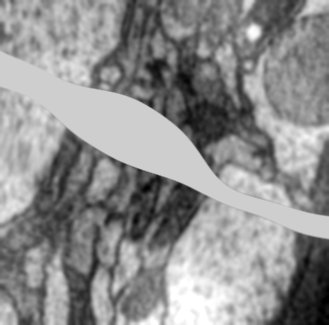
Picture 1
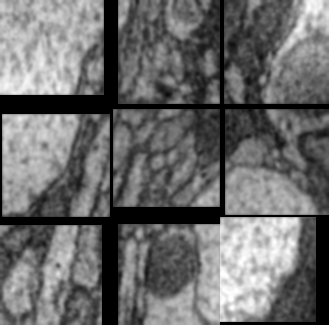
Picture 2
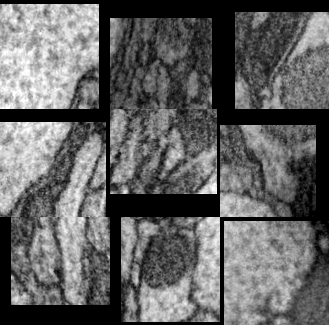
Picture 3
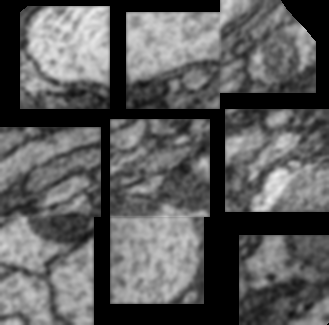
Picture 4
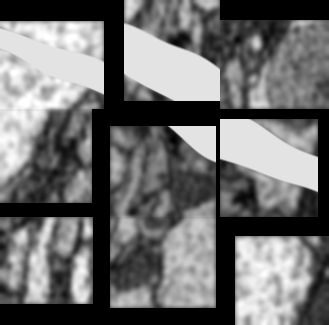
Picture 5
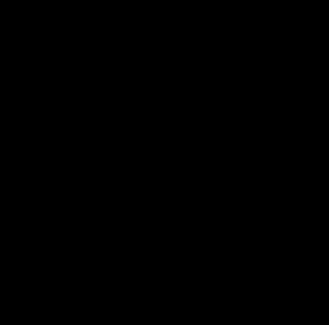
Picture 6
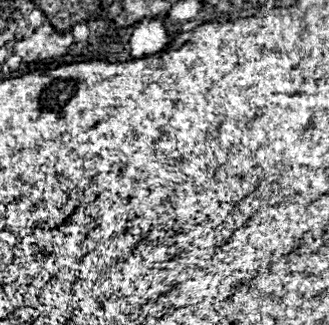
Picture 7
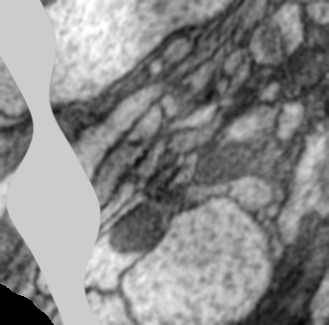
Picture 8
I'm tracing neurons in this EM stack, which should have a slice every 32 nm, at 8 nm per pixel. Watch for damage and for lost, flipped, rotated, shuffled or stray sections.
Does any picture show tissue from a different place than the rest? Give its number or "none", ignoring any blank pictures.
7

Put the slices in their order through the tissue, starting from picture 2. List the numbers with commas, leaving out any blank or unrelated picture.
2, 8, 3, 4, 5, 1

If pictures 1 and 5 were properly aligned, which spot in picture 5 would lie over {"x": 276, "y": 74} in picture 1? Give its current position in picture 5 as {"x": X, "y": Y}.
{"x": 277, "y": 81}

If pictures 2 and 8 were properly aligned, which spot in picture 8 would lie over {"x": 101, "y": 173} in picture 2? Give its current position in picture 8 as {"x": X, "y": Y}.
{"x": 130, "y": 126}

